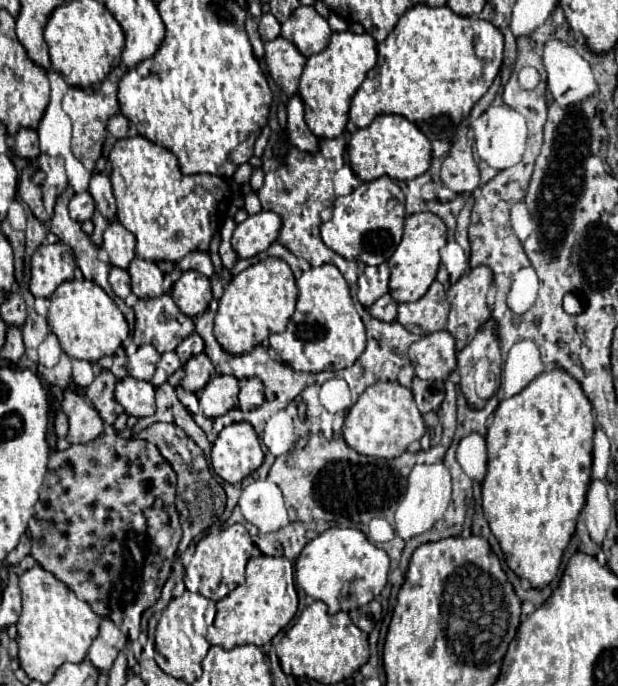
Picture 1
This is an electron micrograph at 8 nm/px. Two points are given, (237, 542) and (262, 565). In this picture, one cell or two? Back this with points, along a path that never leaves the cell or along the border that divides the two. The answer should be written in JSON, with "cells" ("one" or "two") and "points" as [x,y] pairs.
{"cells":"two","points":[[216,602],[226,597],[236,587],[243,585],[243,582],[245,582],[245,568],[248,561],[262,554]]}

